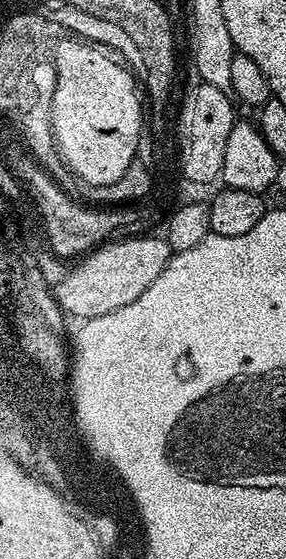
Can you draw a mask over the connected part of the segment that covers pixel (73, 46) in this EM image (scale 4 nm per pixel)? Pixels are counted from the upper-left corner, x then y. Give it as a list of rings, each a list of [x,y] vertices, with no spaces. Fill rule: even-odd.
[[[69,41],[63,50],[58,50],[58,56],[59,93],[58,98],[52,99],[51,124],[53,141],[58,141],[56,149],[77,178],[82,178],[88,184],[112,184],[120,180],[120,176],[124,176],[124,172],[129,169],[141,138],[143,99],[135,75],[121,61],[115,60],[97,45]]]

